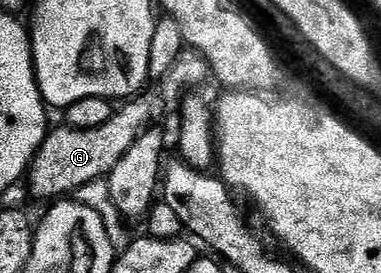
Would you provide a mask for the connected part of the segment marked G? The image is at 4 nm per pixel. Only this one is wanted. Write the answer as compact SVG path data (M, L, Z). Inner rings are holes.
M183 52L176 60L176 64L172 64L170 71L153 83L154 87L151 85L145 92L123 101L122 110L115 109L110 119L100 124L100 128L81 130L65 124L59 124L55 130L53 127L35 152L33 162L30 163L28 182L30 178L31 192L38 198L58 200L63 196L73 195L89 182L105 179L112 172L112 168L120 164L120 156L124 156L124 152L132 148L132 144L145 130L158 124L169 110L179 109L184 95L190 92L185 90L204 85L206 78L210 77L210 66L201 54Z

